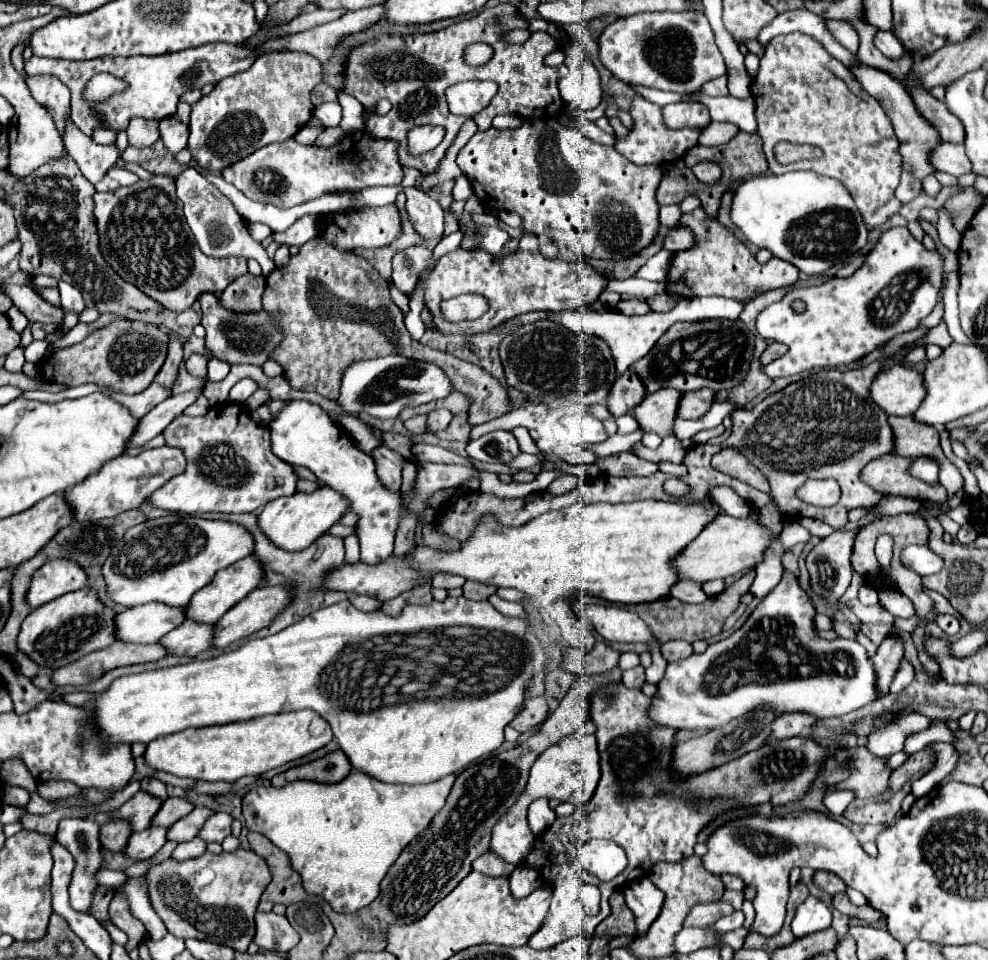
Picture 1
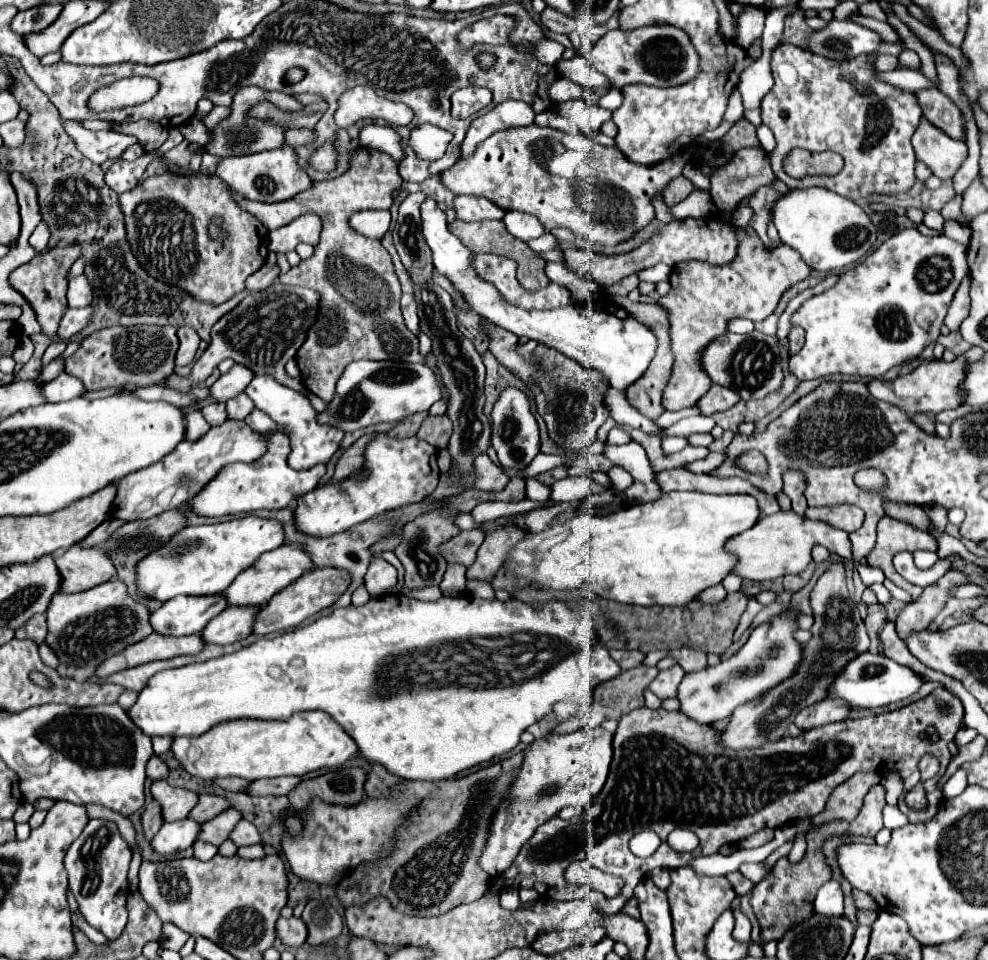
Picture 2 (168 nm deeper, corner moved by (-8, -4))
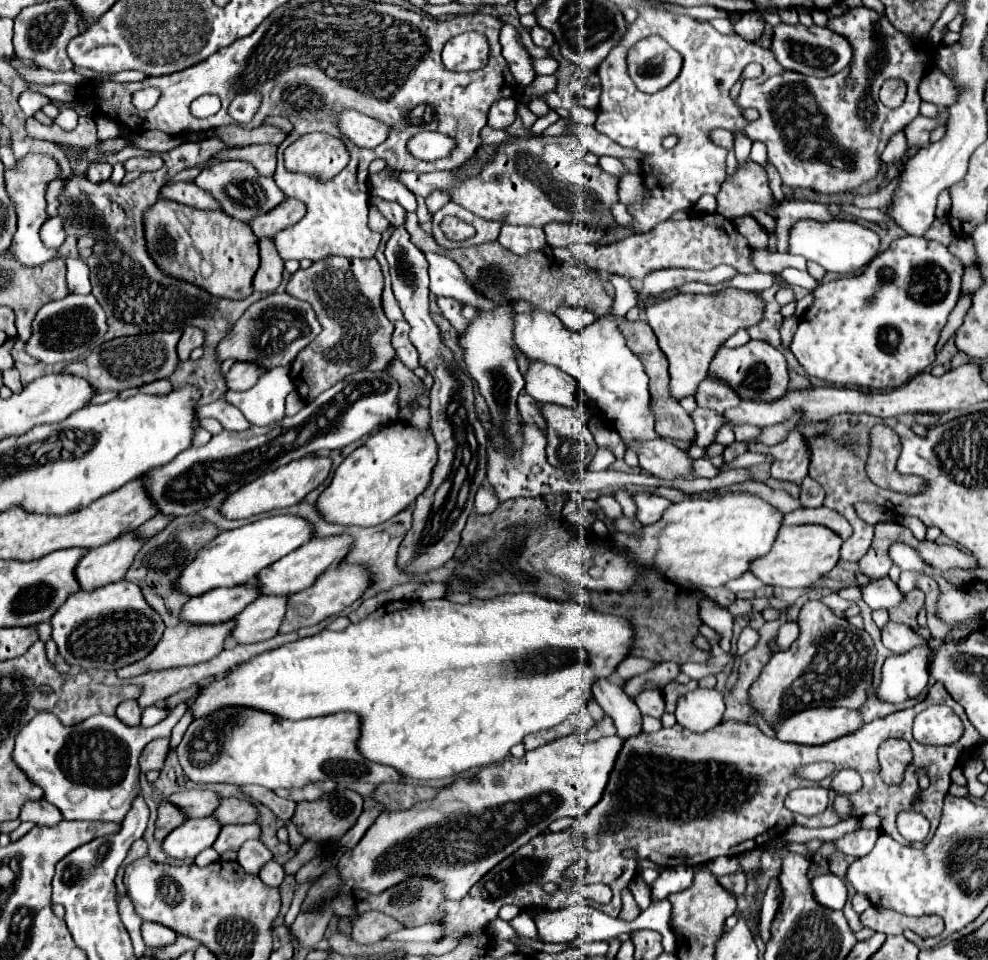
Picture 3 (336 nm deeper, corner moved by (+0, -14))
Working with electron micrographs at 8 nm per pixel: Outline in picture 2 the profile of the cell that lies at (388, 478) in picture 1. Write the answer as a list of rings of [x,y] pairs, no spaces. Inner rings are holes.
[[[378,434],[366,446],[364,468],[368,470],[368,478],[364,482],[354,482],[352,478],[346,478],[340,484],[318,486],[312,492],[296,498],[296,528],[308,536],[326,538],[328,534],[340,534],[340,530],[348,530],[384,512],[424,500],[438,486],[440,472],[436,456],[436,448],[428,442],[418,440],[416,436],[396,440],[386,438],[386,434]]]

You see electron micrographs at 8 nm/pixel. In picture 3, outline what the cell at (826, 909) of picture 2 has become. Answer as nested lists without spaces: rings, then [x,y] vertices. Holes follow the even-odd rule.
[[[832,872],[828,874],[820,874],[812,880],[812,888],[814,888],[814,896],[816,900],[832,910],[842,910],[848,898],[848,890],[842,878],[834,876]]]

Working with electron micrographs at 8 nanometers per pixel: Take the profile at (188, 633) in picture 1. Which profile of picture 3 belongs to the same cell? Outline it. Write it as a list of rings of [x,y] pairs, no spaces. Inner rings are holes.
[[[260,596],[260,600],[254,600],[234,618],[234,640],[240,644],[252,644],[276,636],[286,614],[286,602],[288,596]]]

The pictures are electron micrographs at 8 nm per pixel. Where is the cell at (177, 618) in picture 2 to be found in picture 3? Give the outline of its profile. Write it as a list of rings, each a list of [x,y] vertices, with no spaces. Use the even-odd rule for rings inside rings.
[[[258,582],[240,584],[236,588],[214,588],[204,596],[194,596],[182,608],[182,620],[190,624],[220,624],[240,614],[252,600],[260,596]]]

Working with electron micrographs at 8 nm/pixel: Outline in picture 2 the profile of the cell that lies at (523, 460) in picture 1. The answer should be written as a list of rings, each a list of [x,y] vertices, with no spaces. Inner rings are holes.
[[[428,416],[416,434],[420,440],[426,440],[438,448],[438,466],[442,474],[450,472],[450,454],[448,454],[450,434],[452,434],[452,422],[448,416]]]

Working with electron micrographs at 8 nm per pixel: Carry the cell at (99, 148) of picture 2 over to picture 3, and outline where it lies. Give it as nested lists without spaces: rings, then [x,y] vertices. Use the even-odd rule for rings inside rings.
[[[92,162],[90,164],[90,170],[88,170],[88,180],[90,182],[104,182],[108,180],[112,174],[112,166],[110,164],[104,164],[104,162]]]

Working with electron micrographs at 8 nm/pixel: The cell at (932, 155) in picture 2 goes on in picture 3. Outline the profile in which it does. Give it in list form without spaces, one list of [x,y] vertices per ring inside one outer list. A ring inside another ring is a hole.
[[[940,108],[936,118],[926,118],[926,116],[916,116],[916,120],[912,120],[912,124],[908,124],[904,128],[904,134],[908,138],[910,146],[926,146],[930,132],[940,124],[940,120],[948,120],[948,110]]]

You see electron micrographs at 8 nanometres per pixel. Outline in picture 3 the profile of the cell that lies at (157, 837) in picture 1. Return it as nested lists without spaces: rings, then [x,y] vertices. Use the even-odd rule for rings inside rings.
[[[214,816],[204,818],[190,818],[182,826],[170,832],[164,840],[164,852],[174,860],[188,860],[192,862],[202,850],[210,848],[220,834],[220,824]]]

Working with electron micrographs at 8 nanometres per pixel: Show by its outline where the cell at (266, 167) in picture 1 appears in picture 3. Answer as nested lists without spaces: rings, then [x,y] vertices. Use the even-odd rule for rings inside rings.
[[[224,160],[214,166],[206,166],[194,178],[194,184],[198,188],[210,192],[220,202],[222,212],[226,212],[228,216],[232,216],[240,222],[250,222],[254,216],[270,212],[284,200],[284,192],[276,186],[276,182],[272,178],[260,176],[252,164],[242,162],[242,160]]]

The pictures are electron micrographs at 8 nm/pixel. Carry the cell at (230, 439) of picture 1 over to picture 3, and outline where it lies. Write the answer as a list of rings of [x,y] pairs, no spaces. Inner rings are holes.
[[[326,454],[320,456],[306,456],[300,460],[294,460],[274,472],[268,472],[264,476],[260,476],[258,480],[244,484],[238,492],[234,492],[232,496],[226,498],[226,502],[222,504],[222,514],[230,520],[238,520],[238,518],[250,518],[262,512],[270,512],[276,508],[288,508],[292,504],[298,504],[304,500],[304,496],[308,492],[312,492],[314,488],[318,488],[330,474],[332,470],[332,458]]]

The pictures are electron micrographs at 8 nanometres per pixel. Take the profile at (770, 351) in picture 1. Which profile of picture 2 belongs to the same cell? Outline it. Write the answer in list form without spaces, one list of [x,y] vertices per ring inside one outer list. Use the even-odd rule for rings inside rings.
[[[792,326],[790,334],[788,334],[788,356],[794,356],[802,346],[804,346],[804,330],[800,326]]]

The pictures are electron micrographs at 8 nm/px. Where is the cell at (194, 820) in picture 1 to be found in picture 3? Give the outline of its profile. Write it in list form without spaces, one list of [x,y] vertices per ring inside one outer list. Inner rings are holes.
[[[232,824],[224,826],[220,830],[218,840],[214,842],[214,848],[218,854],[228,850],[238,850],[246,840],[260,838],[260,826],[258,824]]]

